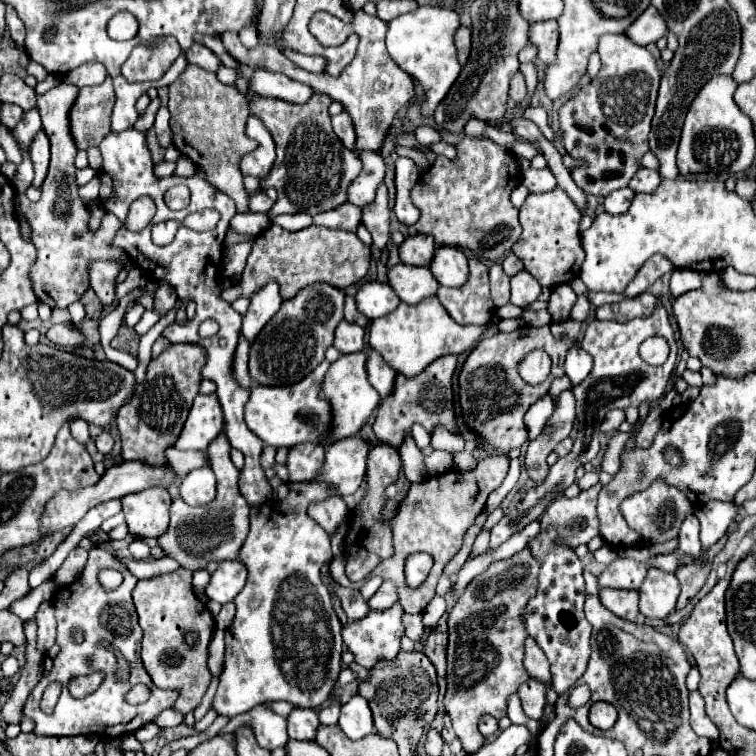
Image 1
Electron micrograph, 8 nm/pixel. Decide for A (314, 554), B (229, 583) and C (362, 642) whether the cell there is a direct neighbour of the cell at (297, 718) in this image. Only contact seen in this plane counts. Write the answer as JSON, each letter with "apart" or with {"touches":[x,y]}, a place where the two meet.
{"A":{"touches":[306,708]},"B":"apart","C":"apart"}

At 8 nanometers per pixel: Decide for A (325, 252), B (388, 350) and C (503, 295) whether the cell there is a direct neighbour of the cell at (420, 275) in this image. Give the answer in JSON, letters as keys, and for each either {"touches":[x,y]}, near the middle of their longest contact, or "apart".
{"A":"apart","B":{"touches":[418,302]},"C":"apart"}

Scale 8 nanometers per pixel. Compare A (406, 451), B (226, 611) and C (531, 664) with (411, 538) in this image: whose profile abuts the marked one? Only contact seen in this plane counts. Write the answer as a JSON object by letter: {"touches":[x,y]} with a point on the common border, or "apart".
{"A":{"touches":[421,481]},"B":"apart","C":"apart"}

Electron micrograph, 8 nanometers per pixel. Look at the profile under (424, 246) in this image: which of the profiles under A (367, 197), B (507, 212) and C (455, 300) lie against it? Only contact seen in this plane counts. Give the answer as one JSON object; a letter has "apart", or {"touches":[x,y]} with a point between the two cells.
{"A":"apart","B":{"touches":[427,234]},"C":"apart"}

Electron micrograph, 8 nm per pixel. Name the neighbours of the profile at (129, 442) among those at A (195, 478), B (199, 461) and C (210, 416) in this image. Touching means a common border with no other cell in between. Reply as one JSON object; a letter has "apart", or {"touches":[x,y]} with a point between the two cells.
{"A":"apart","B":{"touches":[166,456]},"C":{"touches":[185,420]}}

